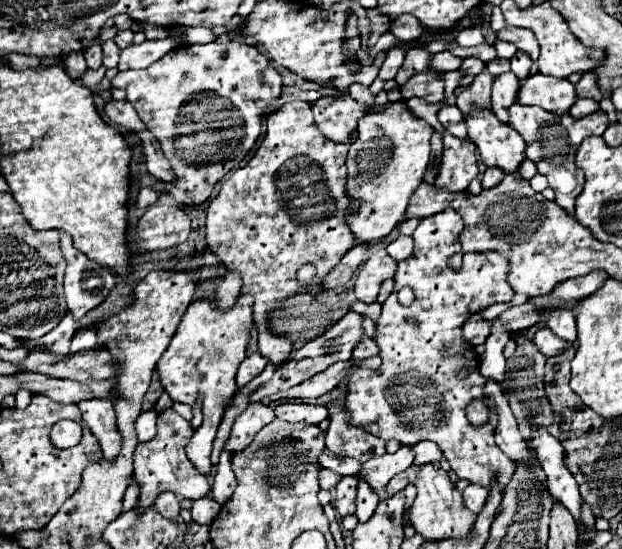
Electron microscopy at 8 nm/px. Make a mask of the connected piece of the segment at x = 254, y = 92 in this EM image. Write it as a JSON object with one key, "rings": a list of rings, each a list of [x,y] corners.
{"rings":[[[228,42],[228,44],[192,44],[192,46],[178,46],[164,54],[160,60],[156,60],[146,70],[124,70],[118,72],[112,80],[114,88],[126,90],[126,100],[134,106],[140,120],[150,128],[150,120],[176,120],[180,114],[180,106],[190,102],[196,94],[208,94],[214,92],[218,96],[224,96],[230,100],[234,108],[238,108],[246,118],[262,118],[268,114],[268,104],[280,96],[282,92],[282,76],[274,66],[270,66],[270,60],[256,48],[248,46],[244,42]]]}

